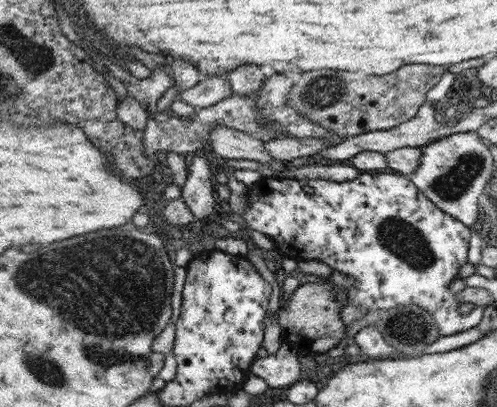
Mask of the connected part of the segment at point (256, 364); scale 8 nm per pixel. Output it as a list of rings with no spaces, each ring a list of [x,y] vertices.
[[[284,340],[274,354],[265,358],[258,356],[252,361],[252,375],[264,379],[272,389],[295,384],[301,379],[301,364],[293,346],[294,343]]]

